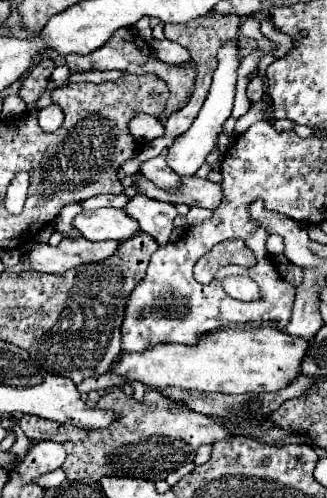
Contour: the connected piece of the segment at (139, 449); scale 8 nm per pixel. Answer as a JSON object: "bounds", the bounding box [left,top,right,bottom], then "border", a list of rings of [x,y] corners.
{"bounds":[20,388,234,482],"border":[[[116,388],[92,406],[120,414],[120,418],[114,420],[110,426],[98,430],[76,428],[32,414],[24,414],[20,420],[20,428],[30,440],[50,438],[66,446],[68,458],[62,464],[62,470],[66,472],[68,480],[100,480],[102,476],[134,476],[152,482],[164,480],[168,472],[174,472],[180,466],[192,462],[200,446],[234,438],[234,434],[224,424],[216,422],[216,418],[194,412],[182,402],[176,404],[174,400],[162,396],[152,388],[146,390],[144,400],[126,396],[122,388]]]}

